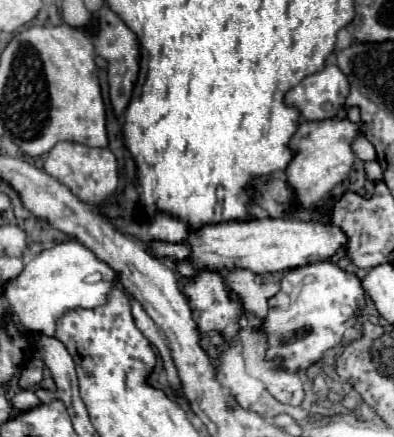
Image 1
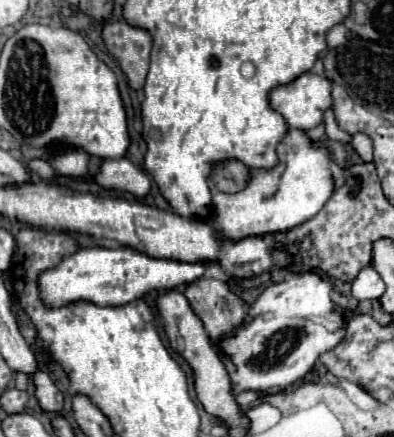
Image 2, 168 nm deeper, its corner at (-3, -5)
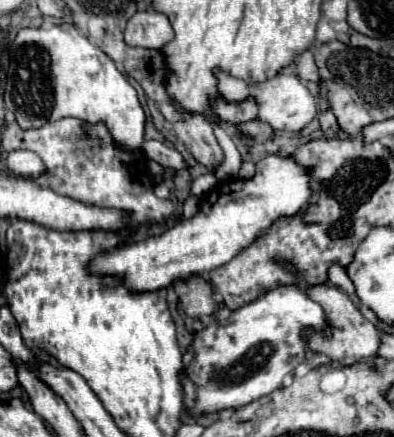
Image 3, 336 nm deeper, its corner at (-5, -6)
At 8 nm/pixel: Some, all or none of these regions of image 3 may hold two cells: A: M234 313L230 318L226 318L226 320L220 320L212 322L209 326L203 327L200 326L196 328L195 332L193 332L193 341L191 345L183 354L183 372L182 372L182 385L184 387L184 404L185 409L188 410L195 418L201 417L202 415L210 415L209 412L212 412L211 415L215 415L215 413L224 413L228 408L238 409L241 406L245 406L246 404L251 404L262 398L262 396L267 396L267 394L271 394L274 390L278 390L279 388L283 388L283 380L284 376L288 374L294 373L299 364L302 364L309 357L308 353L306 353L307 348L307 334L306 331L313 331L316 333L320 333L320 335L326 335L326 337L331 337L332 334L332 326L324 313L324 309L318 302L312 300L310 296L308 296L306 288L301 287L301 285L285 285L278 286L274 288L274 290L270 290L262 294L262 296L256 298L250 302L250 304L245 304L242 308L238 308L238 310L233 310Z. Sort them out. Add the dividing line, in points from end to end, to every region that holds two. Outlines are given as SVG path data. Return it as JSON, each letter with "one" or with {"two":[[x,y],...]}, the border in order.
{"A":"one"}

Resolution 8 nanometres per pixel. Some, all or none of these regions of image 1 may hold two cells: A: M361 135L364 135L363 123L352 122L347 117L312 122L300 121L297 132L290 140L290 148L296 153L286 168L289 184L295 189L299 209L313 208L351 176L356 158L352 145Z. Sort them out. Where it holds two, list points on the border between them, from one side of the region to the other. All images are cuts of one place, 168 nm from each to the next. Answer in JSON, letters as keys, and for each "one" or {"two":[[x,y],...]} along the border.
{"A":"one"}

